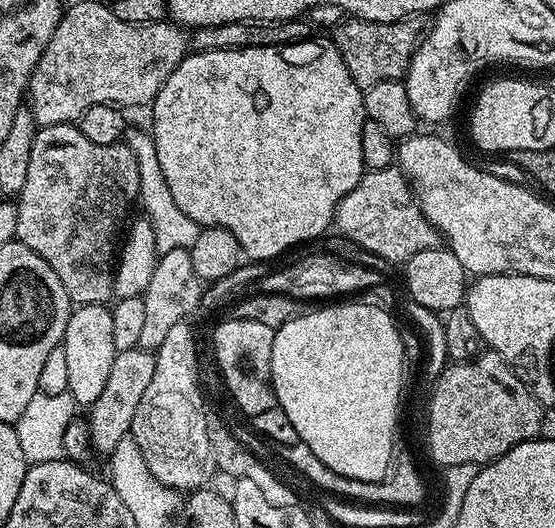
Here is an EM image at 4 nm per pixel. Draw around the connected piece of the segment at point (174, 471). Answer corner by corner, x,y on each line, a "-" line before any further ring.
188,320
178,322
162,346
155,349
154,378
146,394
142,394
142,402
138,402
130,433
138,450
142,450
152,477
177,490
195,490
207,485
208,471
214,468
206,432
204,392
200,389
200,356
196,353
196,336
190,325

